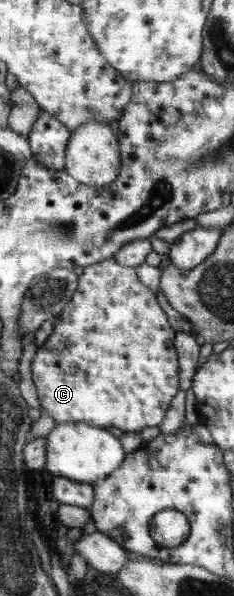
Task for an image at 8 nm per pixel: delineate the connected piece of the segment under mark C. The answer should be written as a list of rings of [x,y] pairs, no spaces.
[[[113,258],[104,259],[91,266],[82,268],[82,273],[78,276],[78,283],[70,301],[61,310],[59,315],[52,319],[52,334],[44,341],[42,345],[36,347],[36,354],[32,357],[30,369],[32,370],[32,382],[36,387],[36,396],[40,405],[39,410],[44,412],[55,423],[64,422],[84,422],[92,424],[94,427],[116,427],[124,433],[127,431],[139,432],[144,427],[156,427],[162,421],[162,417],[168,409],[168,403],[178,392],[178,371],[179,363],[176,363],[177,352],[174,351],[175,345],[172,345],[174,331],[170,329],[166,315],[160,311],[156,299],[152,297],[152,291],[144,287],[138,277],[134,267],[124,267],[123,264],[116,263]]]

